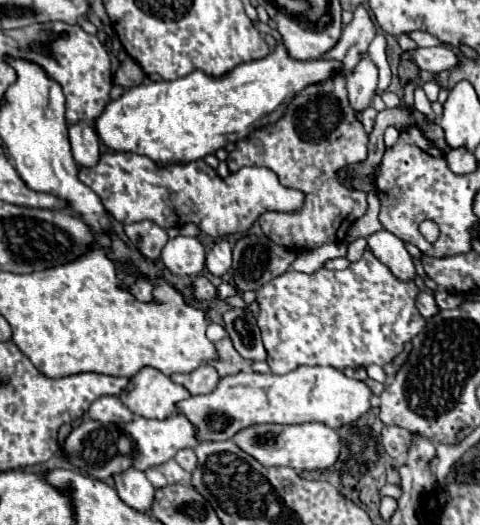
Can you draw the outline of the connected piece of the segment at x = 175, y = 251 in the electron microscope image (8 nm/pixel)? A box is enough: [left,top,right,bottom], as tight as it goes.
[163,237,205,275]

